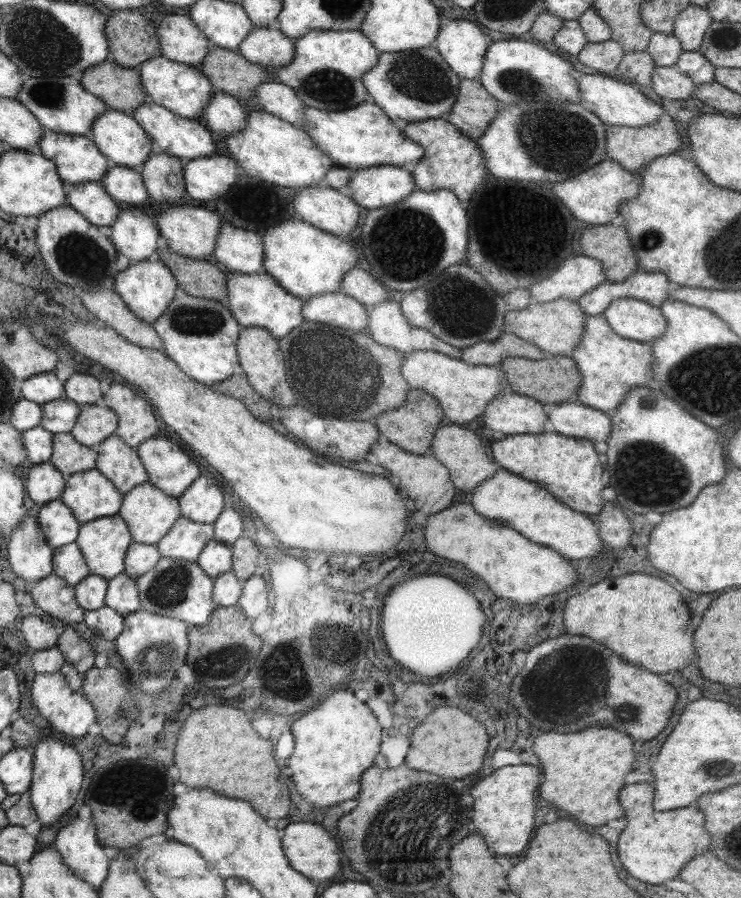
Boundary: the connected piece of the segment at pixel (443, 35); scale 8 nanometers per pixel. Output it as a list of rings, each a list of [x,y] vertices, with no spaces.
[[[455,20],[439,27],[433,48],[461,79],[477,79],[490,42],[483,32],[467,22]]]

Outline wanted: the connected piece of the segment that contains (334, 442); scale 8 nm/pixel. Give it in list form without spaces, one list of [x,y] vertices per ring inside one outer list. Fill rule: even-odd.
[[[297,404],[290,406],[287,410],[279,410],[279,420],[287,432],[291,432],[301,442],[305,442],[307,449],[319,456],[331,456],[329,459],[332,461],[341,459],[359,462],[359,460],[369,458],[371,445],[375,444],[380,436],[377,427],[372,422],[321,418]]]

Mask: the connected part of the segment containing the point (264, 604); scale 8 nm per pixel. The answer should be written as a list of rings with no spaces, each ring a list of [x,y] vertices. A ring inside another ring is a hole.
[[[258,575],[244,580],[242,593],[236,602],[240,610],[251,620],[259,617],[268,608],[267,584]]]

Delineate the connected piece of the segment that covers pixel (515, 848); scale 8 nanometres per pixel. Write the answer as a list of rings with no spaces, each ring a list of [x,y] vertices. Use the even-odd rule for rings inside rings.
[[[501,766],[487,778],[483,778],[473,790],[473,824],[477,832],[485,838],[487,848],[493,854],[517,854],[525,850],[531,832],[533,832],[533,814],[535,814],[535,790],[539,786],[539,772],[533,766]]]

